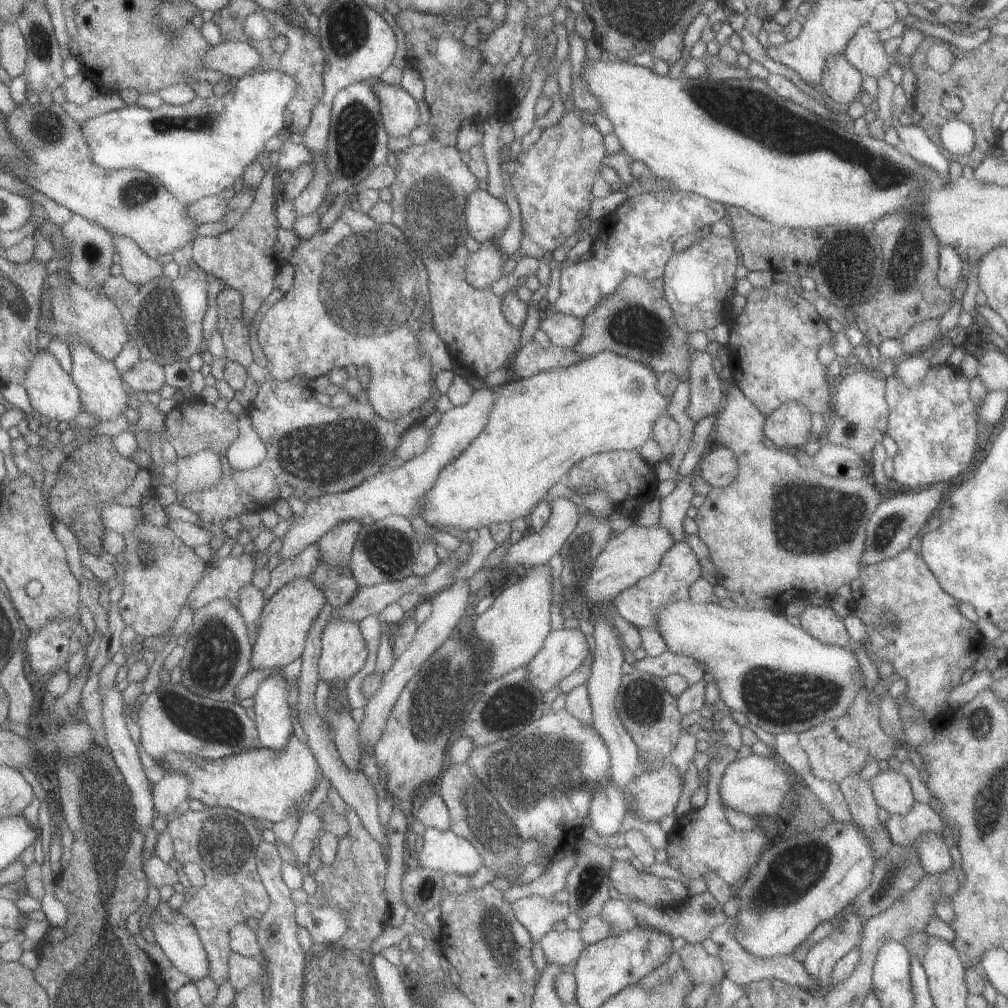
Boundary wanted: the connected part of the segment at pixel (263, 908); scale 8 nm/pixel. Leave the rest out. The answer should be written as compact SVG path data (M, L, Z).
M206 806L202 812L189 810L182 816L171 818L167 831L175 840L175 858L182 865L195 863L205 872L206 884L193 898L184 901L178 912L198 928L210 952L214 980L218 984L228 984L230 954L233 952L232 930L250 918L261 921L272 904L271 893L260 875L257 859L264 832L258 828L254 818L222 806Z

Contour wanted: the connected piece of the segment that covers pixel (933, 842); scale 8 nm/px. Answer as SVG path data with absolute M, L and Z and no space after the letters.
M923 833L915 842L920 864L926 873L941 873L953 868L950 848L944 841L947 833Z

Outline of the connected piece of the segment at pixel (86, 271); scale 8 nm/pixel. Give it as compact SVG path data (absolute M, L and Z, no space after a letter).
M75 215L63 228L70 244L68 248L71 253L70 272L72 272L73 281L88 290L104 287L104 284L112 277L112 268L116 264L114 262L116 242L114 242L113 233L81 215Z

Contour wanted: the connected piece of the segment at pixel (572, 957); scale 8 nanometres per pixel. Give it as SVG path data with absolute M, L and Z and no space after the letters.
M551 929L542 936L539 943L542 945L546 962L558 964L562 968L577 961L586 948L580 930L567 929L564 932L556 932Z

